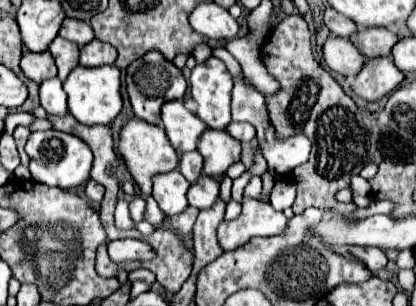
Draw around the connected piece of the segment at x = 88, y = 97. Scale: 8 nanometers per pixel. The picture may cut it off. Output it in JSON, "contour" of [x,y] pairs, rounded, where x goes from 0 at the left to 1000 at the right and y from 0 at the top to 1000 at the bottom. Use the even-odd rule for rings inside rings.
{"contour":[[[185,212],[171,245],[151,265],[151,291],[166,310],[166,369],[209,408],[262,408],[291,363],[291,265],[286,225],[276,212],[243,212],[243,219],[200,219]]]}

